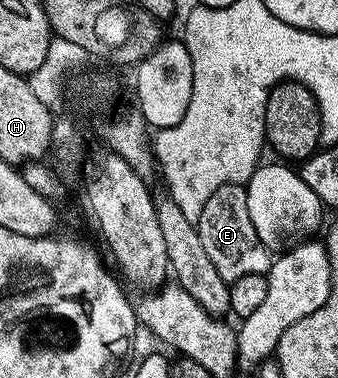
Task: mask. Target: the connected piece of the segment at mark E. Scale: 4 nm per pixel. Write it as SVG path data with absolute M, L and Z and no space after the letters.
M245 185L219 187L219 191L207 199L207 207L203 207L203 215L199 215L195 224L199 239L203 239L203 251L207 251L207 259L211 259L223 280L231 282L242 275L268 274L271 253L259 235L255 235L255 223L251 223L251 214L247 211Z

